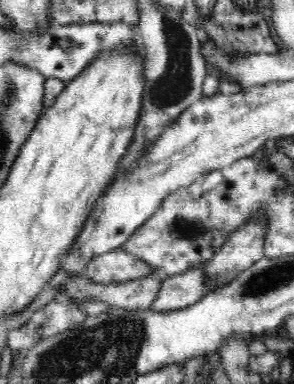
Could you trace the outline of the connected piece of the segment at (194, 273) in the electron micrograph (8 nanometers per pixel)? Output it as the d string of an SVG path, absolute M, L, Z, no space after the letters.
M203 266L189 268L176 276L167 275L151 305L151 310L170 312L197 303L211 291L211 284L205 279L207 276L203 274Z

